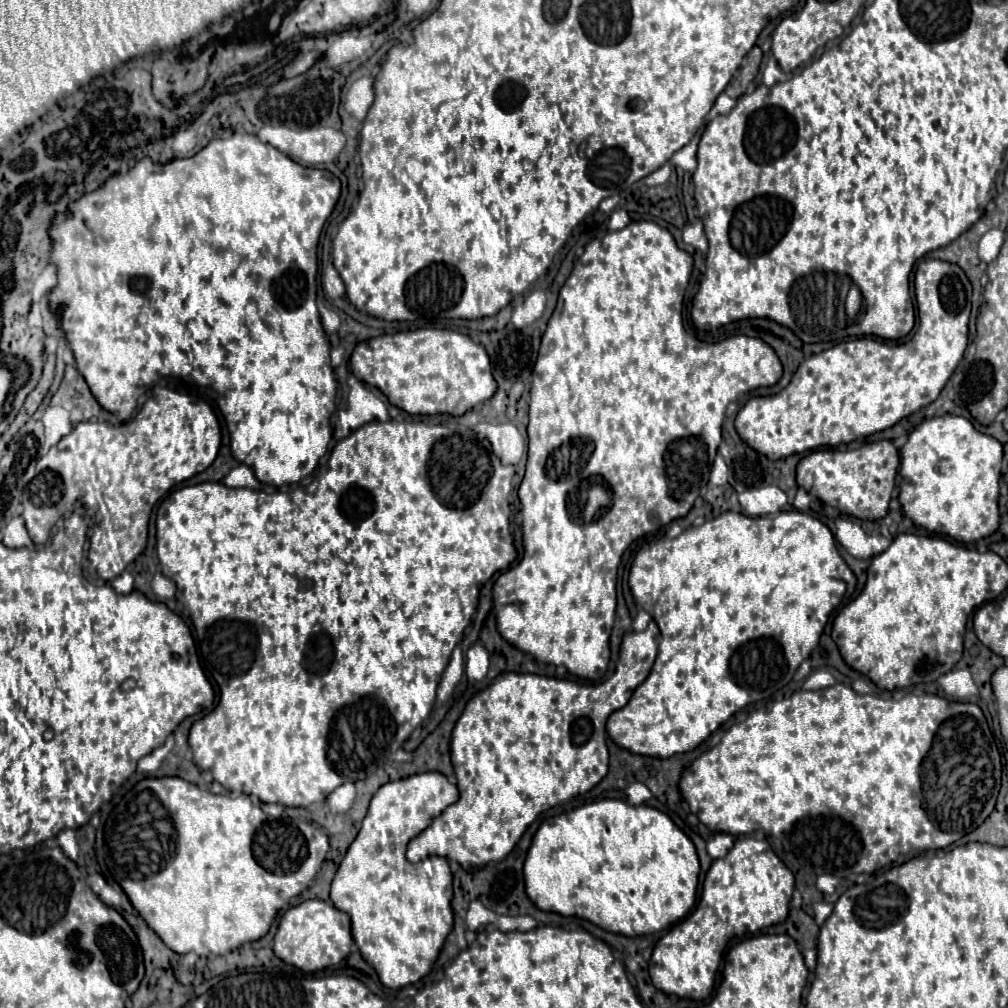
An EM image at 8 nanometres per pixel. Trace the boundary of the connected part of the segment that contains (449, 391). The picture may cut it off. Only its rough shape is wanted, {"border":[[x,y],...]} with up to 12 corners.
{"border":[[420,328],[356,344],[352,374],[408,414],[496,392],[482,344]]}

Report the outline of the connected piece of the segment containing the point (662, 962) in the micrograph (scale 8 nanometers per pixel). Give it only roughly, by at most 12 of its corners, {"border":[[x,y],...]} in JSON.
{"border":[[742,836],[662,936],[650,978],[704,1000],[732,938],[788,916],[794,876]]}

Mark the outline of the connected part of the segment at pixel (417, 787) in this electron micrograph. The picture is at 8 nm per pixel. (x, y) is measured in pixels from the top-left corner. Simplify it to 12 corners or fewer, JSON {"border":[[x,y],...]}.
{"border":[[386,782],[330,888],[388,988],[426,976],[452,930],[448,860],[406,844],[458,788]]}

